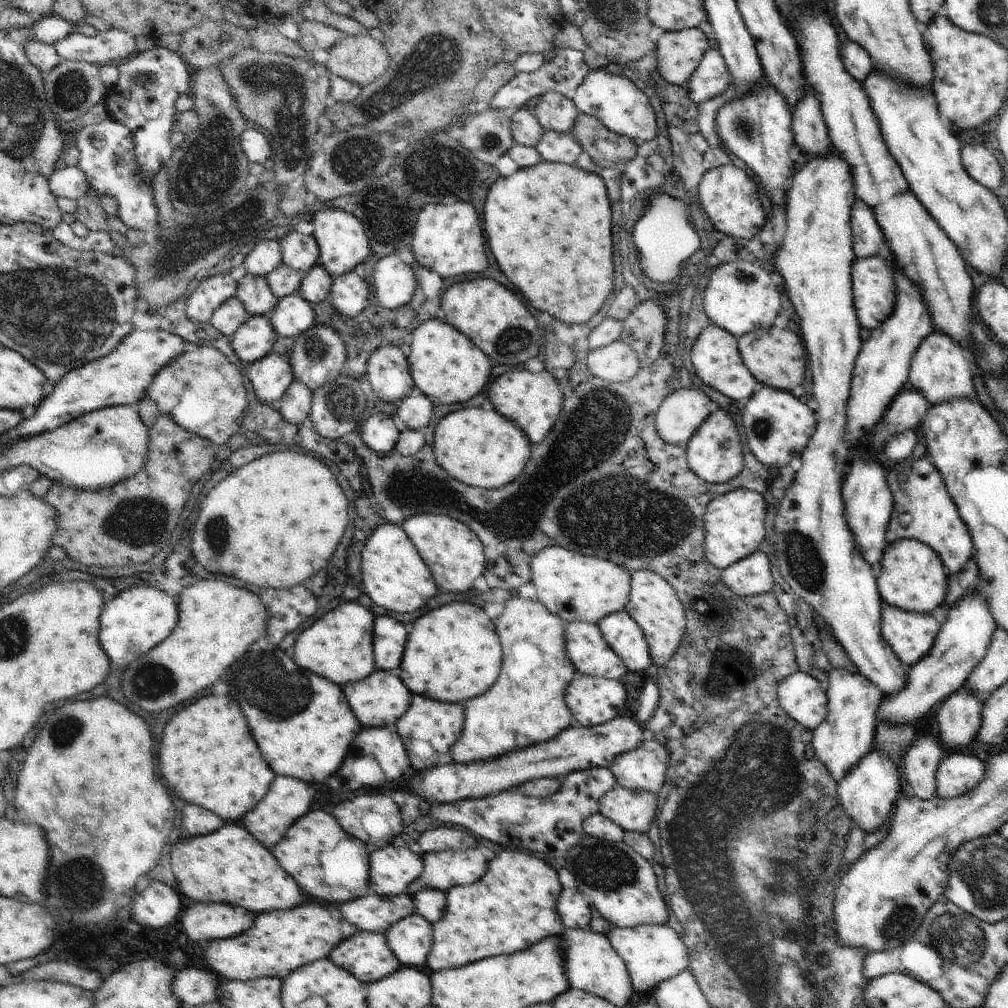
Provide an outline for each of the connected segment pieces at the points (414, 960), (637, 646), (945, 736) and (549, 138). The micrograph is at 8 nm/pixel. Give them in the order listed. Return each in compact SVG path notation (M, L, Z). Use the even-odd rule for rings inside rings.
M417 913L400 920L385 933L387 944L403 966L422 968L432 948L432 924Z
M625 610L602 618L598 628L628 671L646 670L653 664L644 632Z
M964 682L964 685L954 693L951 693L941 704L938 712L938 730L940 730L940 740L942 748L948 750L945 754L954 754L954 750L964 748L976 740L976 734L981 726L981 712L983 702L980 697L974 694L970 684Z
M545 132L535 147L542 161L575 165L583 149L570 133Z

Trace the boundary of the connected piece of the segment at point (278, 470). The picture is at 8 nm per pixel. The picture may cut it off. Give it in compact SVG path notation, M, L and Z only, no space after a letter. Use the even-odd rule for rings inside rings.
M300 449L262 456L226 476L200 503L190 550L215 577L226 575L266 589L293 589L322 570L332 558L349 524L349 501L330 468L318 456Z

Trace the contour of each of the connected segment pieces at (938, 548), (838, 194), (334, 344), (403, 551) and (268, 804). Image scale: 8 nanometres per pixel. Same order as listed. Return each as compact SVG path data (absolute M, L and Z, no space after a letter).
M909 459L896 464L886 481L894 500L893 515L885 535L886 544L890 546L898 540L908 539L921 541L940 556L949 575L963 572L966 562L974 555L974 544L938 468L931 460Z
M830 156L830 158L810 158L806 162L804 168L800 172L795 173L792 178L792 184L790 185L790 192L788 192L788 200L786 200L786 210L788 210L788 224L786 224L786 234L784 234L784 240L780 244L780 250L778 250L778 256L776 256L776 266L780 270L780 276L784 278L785 289L788 290L788 296L796 308L796 314L800 316L802 324L800 324L800 330L804 334L803 346L808 354L808 360L810 363L810 370L812 370L812 394L811 396L820 404L820 422L817 421L816 432L814 436L810 438L806 448L802 452L800 458L804 460L800 472L796 474L792 486L788 488L786 496L782 498L780 502L780 510L778 510L778 516L776 516L776 526L774 526L774 557L773 561L778 564L779 574L784 578L784 581L792 592L796 592L804 602L808 602L818 614L819 618L823 619L826 626L830 626L831 634L835 637L837 642L844 648L848 658L850 658L852 664L858 668L858 673L866 676L870 682L875 686L880 686L886 694L892 694L892 692L898 692L904 688L906 684L906 678L904 678L904 670L900 668L902 662L898 662L898 656L894 653L894 650L890 648L890 644L886 643L884 636L882 636L882 605L883 599L879 594L877 588L877 578L874 578L870 566L860 558L858 550L856 550L856 542L852 538L852 532L848 530L848 524L844 520L844 502L842 502L842 480L844 480L844 468L848 466L848 462L844 460L852 460L854 456L854 448L856 444L846 444L844 442L844 426L846 426L846 400L850 396L850 382L852 382L852 368L854 368L854 362L856 362L856 356L860 352L860 346L863 344L862 337L860 336L860 330L862 329L858 318L856 318L856 308L854 308L854 298L852 298L852 276L850 276L850 268L852 268L852 262L854 262L854 252L852 252L852 232L850 232L850 208L854 204L854 184L852 184L852 176L850 176L850 168L846 162L842 162L838 156Z
M314 326L307 332L295 339L293 347L290 348L290 368L294 380L300 380L310 392L317 391L328 382L334 382L342 376L342 368L347 364L347 351L342 338L332 326Z
M384 524L376 528L361 551L362 586L376 605L399 613L416 612L438 594L438 586L430 570L422 561L418 550L396 524Z
M277 775L266 796L241 819L240 824L262 846L271 850L274 844L278 844L278 840L283 840L282 836L288 832L298 818L311 811L312 798L314 798L314 785L293 777Z

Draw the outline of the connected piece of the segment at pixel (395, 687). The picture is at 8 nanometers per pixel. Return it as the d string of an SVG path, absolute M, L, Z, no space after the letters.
M376 669L367 678L342 686L343 694L354 716L363 727L394 727L410 708L413 694L399 678L397 671Z

